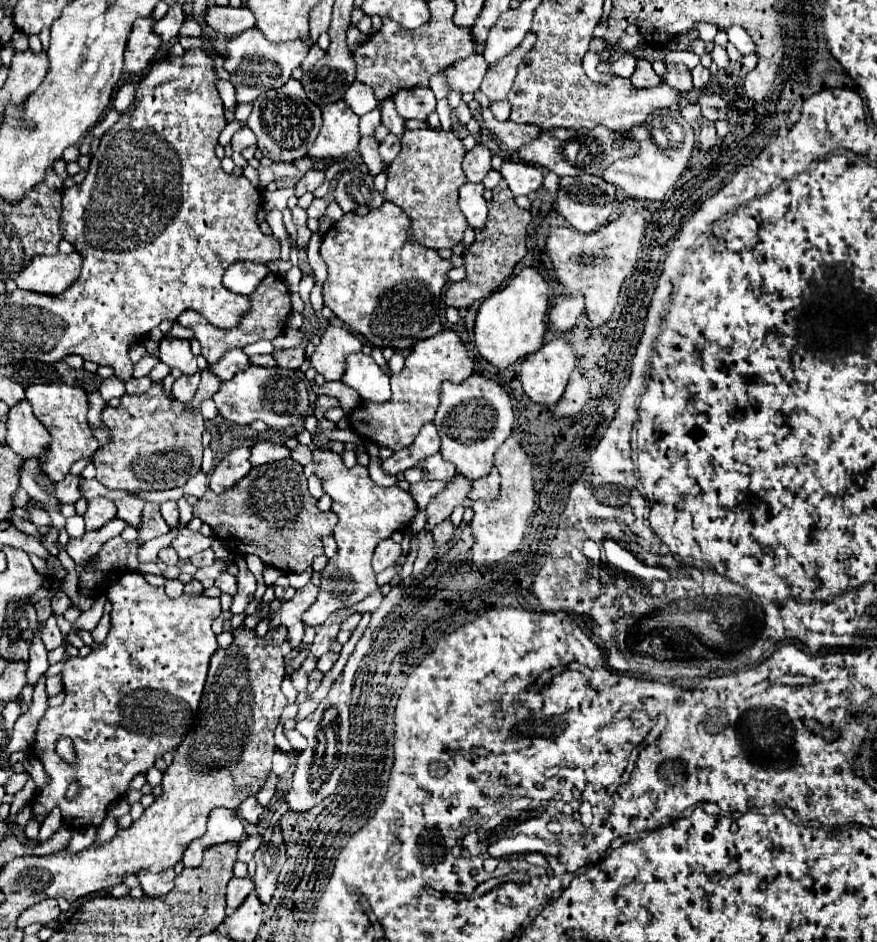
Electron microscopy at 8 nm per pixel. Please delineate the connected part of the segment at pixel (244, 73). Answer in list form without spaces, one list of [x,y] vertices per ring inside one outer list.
[[[257,27],[247,29],[241,35],[233,37],[225,51],[225,69],[231,73],[231,83],[235,85],[235,91],[237,91],[237,103],[255,101],[257,95],[269,89],[279,89],[283,83],[291,79],[291,73],[301,65],[309,49],[311,49],[311,37],[273,43],[265,39],[265,35],[257,31]]]

